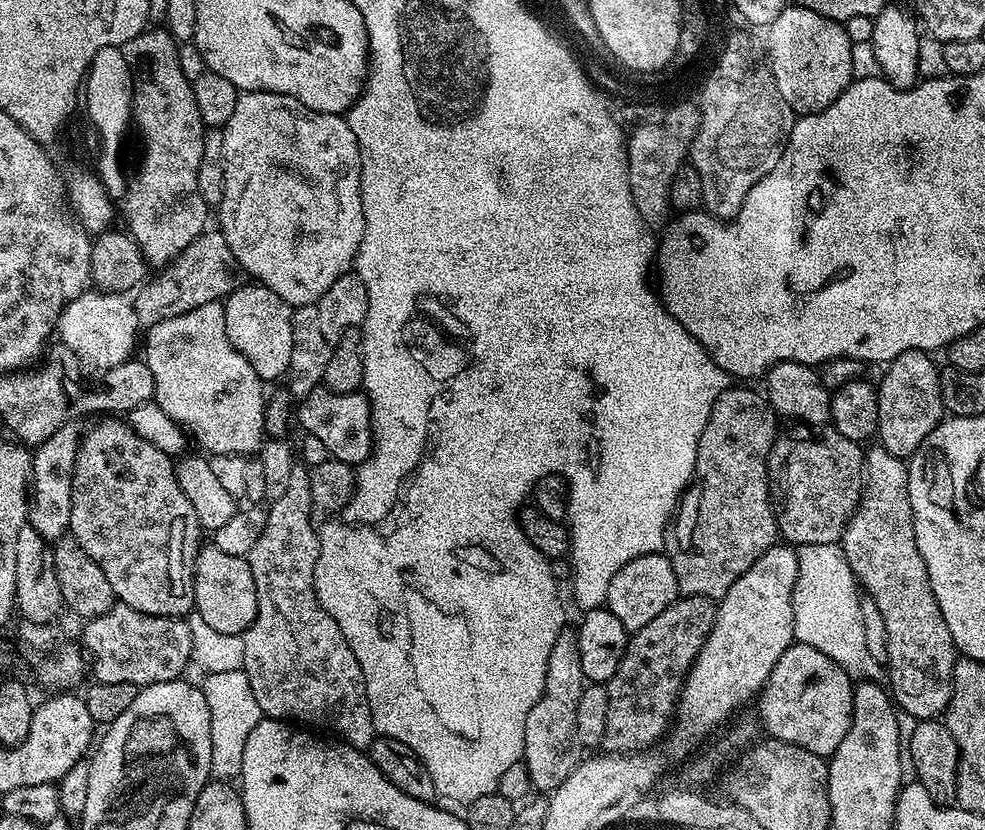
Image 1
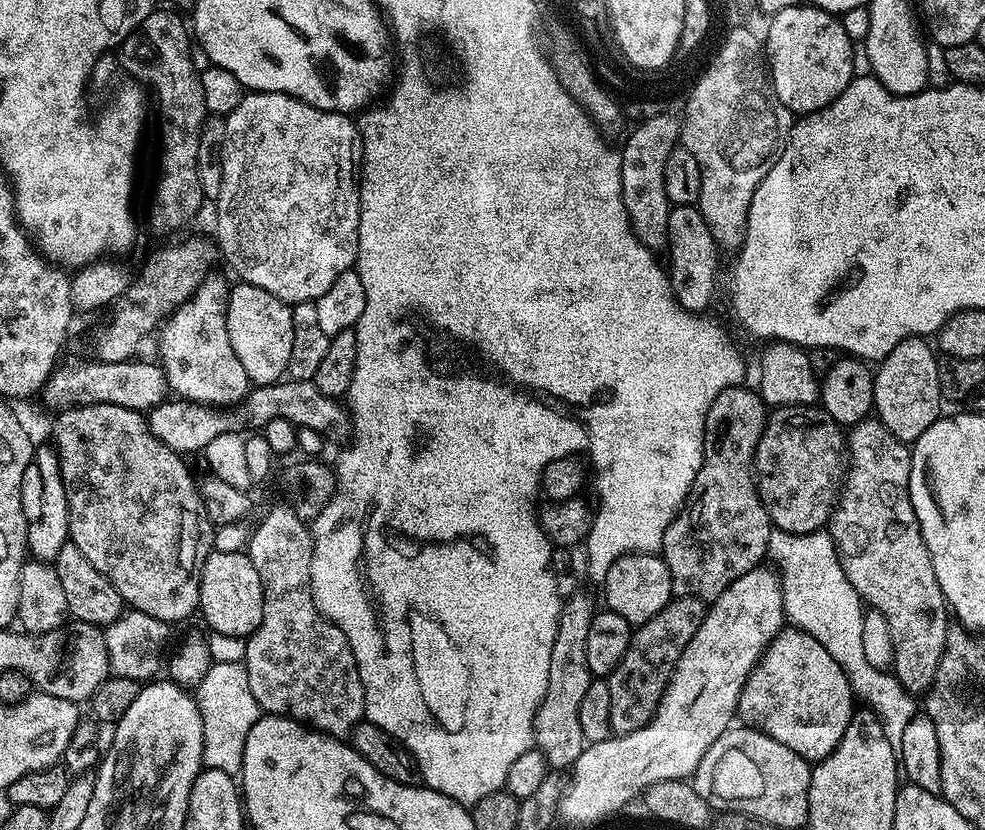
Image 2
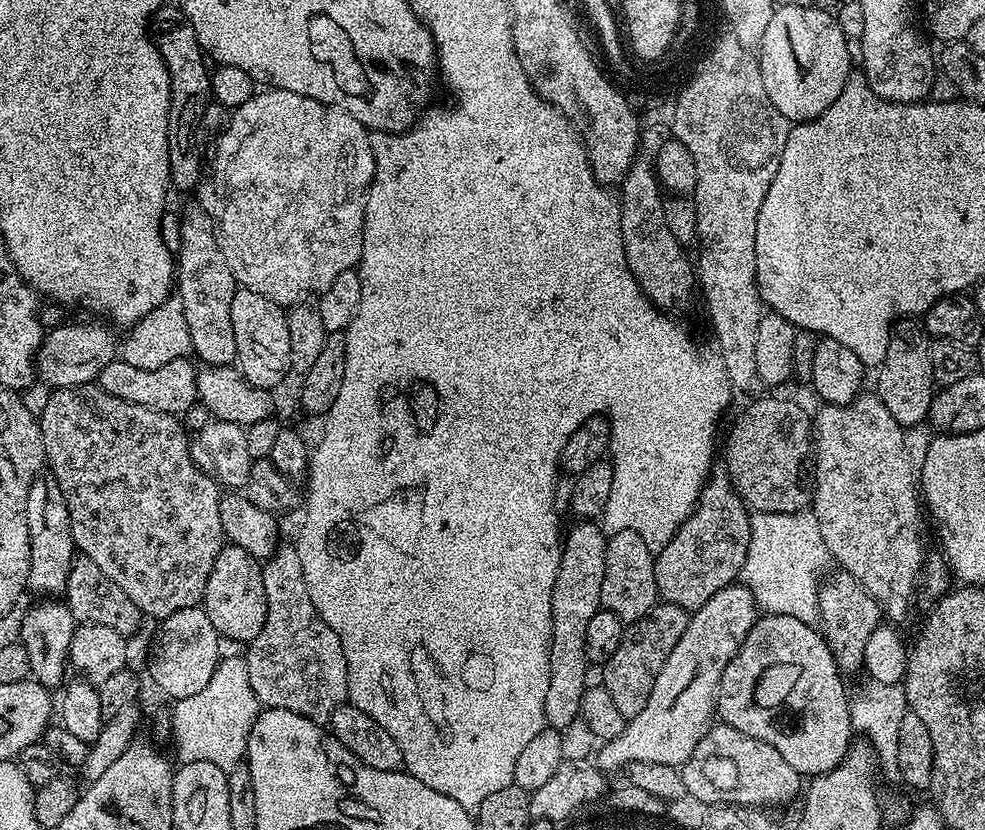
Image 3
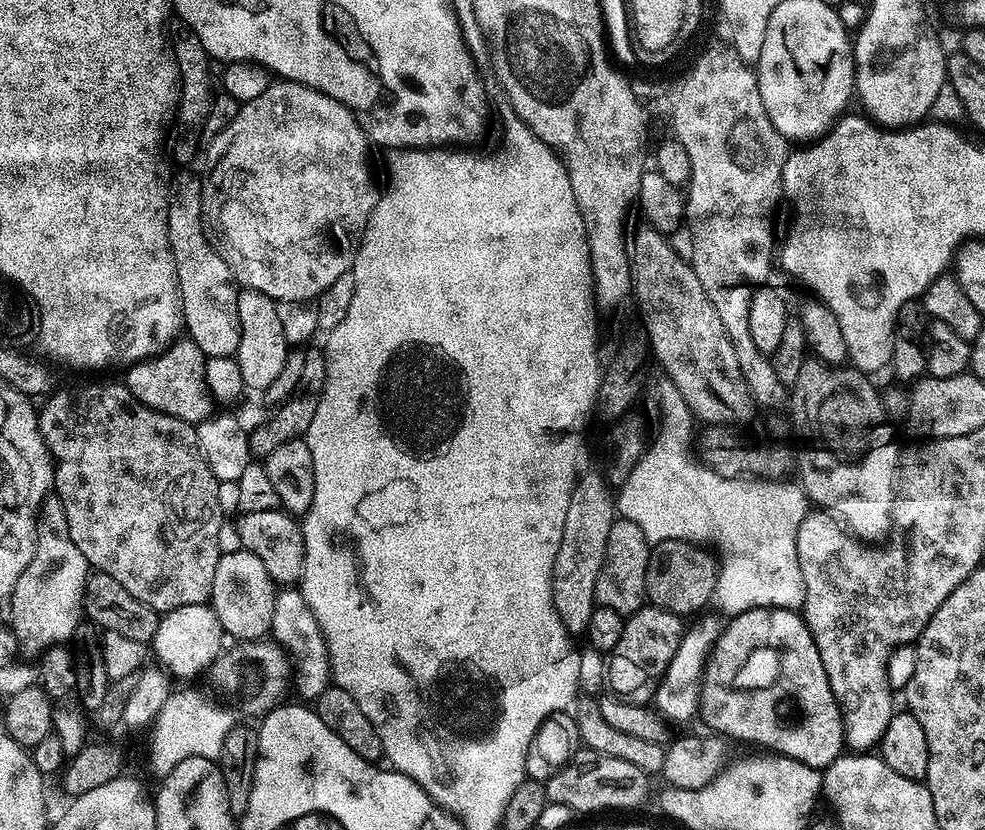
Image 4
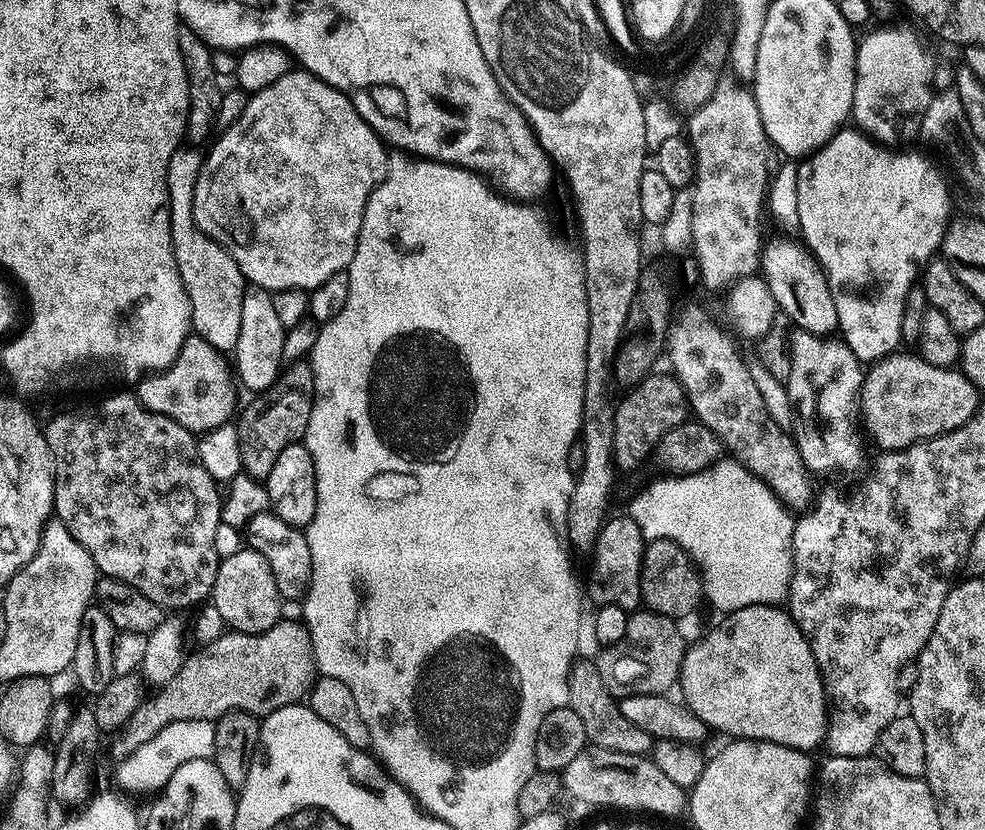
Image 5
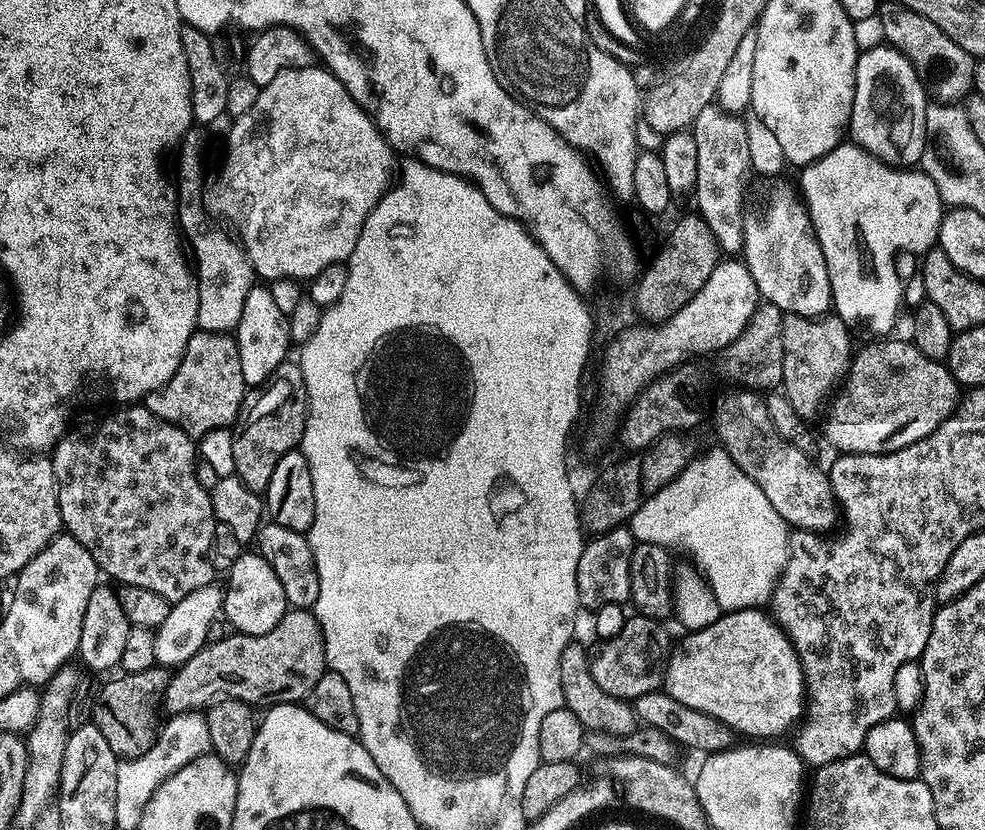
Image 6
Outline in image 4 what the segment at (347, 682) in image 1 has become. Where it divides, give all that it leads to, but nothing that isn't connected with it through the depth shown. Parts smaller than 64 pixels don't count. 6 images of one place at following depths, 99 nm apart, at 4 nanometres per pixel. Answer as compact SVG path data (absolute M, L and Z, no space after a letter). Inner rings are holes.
M284 586L277 591L270 636L290 661L290 684L296 687L297 694L301 696L297 697L304 702L315 702L333 679L332 659L328 653L328 643L324 640L324 632L318 626L299 587Z

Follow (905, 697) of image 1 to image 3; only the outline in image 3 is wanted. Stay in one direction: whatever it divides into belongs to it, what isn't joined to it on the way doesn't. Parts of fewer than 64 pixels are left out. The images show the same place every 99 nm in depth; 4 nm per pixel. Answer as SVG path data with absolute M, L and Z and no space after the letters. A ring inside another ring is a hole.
M861 394L856 397L856 399L849 402L849 404L824 404L823 406L820 406L820 409L817 410L817 412L814 412L814 491L812 493L812 502L810 505L810 511L815 514L815 516L818 518L818 526L822 526L822 538L826 542L826 546L828 547L828 555L831 557L833 561L836 560L841 569L843 571L848 572L855 578L856 581L858 581L863 588L868 591L870 595L873 596L873 598L876 599L877 604L880 606L881 613L885 617L888 616L892 620L904 620L908 616L908 611L912 608L912 595L915 594L916 588L918 592L918 581L921 579L922 576L922 569L925 567L924 564L924 540L922 537L920 537L920 508L922 512L922 504L921 501L918 499L918 480L917 477L914 475L914 460L912 464L912 460L910 457L908 457L908 444L906 441L904 441L904 436L906 436L905 429L900 427L900 424L898 422L894 422L894 414L890 414L890 410L886 410L886 406L882 406L882 402L880 401L879 396L875 394Z

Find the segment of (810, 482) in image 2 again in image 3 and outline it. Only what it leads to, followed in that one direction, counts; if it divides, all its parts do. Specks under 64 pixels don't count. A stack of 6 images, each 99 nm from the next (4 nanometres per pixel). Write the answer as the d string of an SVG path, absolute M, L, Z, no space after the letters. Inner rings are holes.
M780 394L761 395L732 424L728 445L724 448L723 465L732 478L736 493L753 513L803 512L811 505L813 485L810 483L810 461L814 456L814 420L800 404L783 400Z

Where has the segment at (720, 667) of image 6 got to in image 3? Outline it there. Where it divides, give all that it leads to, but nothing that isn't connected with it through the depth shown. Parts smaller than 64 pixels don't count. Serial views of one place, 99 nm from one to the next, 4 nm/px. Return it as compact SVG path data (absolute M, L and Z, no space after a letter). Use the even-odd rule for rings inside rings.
M764 614L757 619L756 625L742 642L738 654L734 654L734 658L728 663L726 670L722 674L720 692L716 696L716 716L723 723L730 725L734 730L742 730L742 734L774 746L774 750L778 750L778 754L782 754L782 758L786 758L786 762L790 762L790 766L794 766L794 770L799 772L801 777L811 778L821 776L830 770L834 770L834 766L838 766L843 762L854 740L854 729L852 719L850 718L850 710L848 709L850 692L849 689L844 689L843 678L845 679L842 675L842 670L836 665L836 660L832 656L832 651L827 640L824 639L823 635L813 625L806 622L798 622L798 618Z

